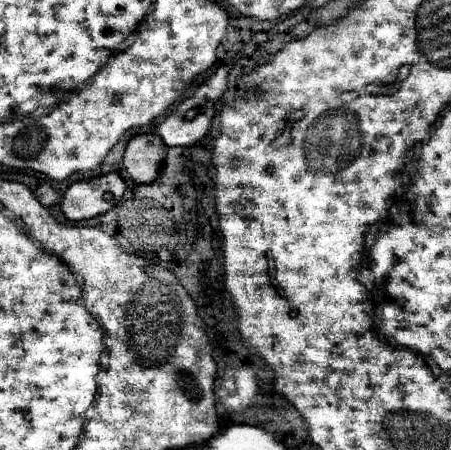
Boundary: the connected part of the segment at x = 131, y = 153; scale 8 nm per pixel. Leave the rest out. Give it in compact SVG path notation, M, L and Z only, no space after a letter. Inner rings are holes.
M137 134L127 144L123 164L137 184L151 184L157 180L165 160L167 146L157 134Z

